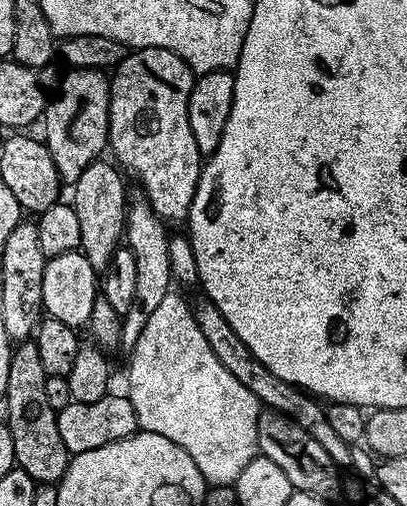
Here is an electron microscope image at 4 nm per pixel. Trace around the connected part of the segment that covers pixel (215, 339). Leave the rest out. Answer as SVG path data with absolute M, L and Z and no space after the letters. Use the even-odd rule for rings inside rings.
M209 302L202 303L203 305L198 306L195 309L195 316L197 318L197 324L200 326L201 333L204 334L204 338L208 339L208 344L212 347L212 352L216 354L216 358L219 358L220 362L223 363L224 368L228 370L234 378L239 379L241 383L248 390L252 391L252 394L256 395L261 405L264 405L271 411L279 412L284 416L289 416L302 430L307 430L308 434L315 438L316 442L327 451L328 456L332 458L335 467L346 470L350 468L351 464L351 445L344 442L342 438L337 436L337 433L333 432L333 427L329 425L325 407L315 398L310 396L309 393L303 392L301 389L292 387L290 383L284 382L280 378L276 378L271 371L267 370L262 362L255 355L248 350L244 342L241 341L240 336L232 330L228 325L227 319L224 318L219 312L219 308Z

